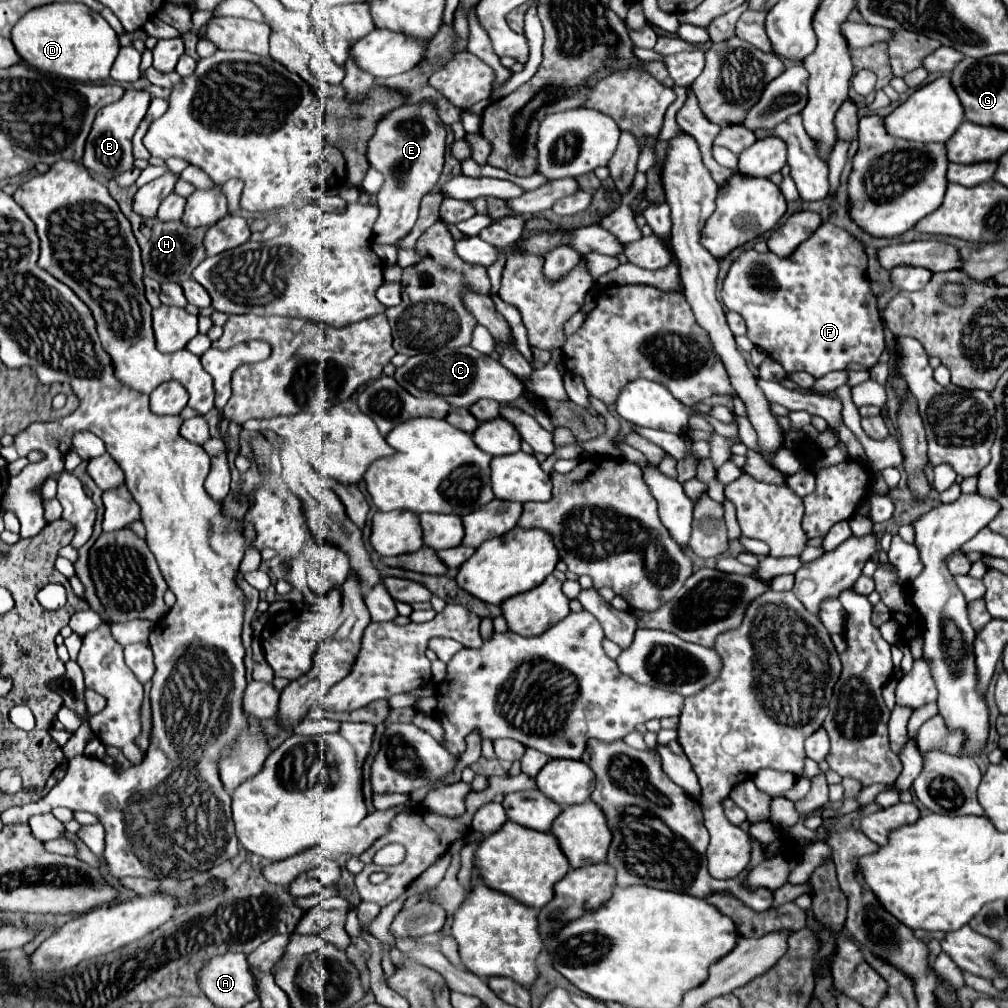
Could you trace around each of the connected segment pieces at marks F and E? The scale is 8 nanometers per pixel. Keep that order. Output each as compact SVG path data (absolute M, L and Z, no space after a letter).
M822 223L820 229L786 259L780 259L774 253L758 253L754 249L744 251L730 267L720 297L730 311L744 317L750 341L778 361L786 373L806 371L814 377L824 377L830 371L846 369L848 363L858 363L870 369L884 351L884 325L866 271L868 257L864 245L844 229L838 229L832 223Z
M430 101L414 103L386 113L376 127L374 137L368 141L368 161L374 169L382 171L386 181L378 191L380 215L374 223L374 241L396 245L418 217L420 199L434 189L440 179L446 151L446 129L440 121L438 107Z

